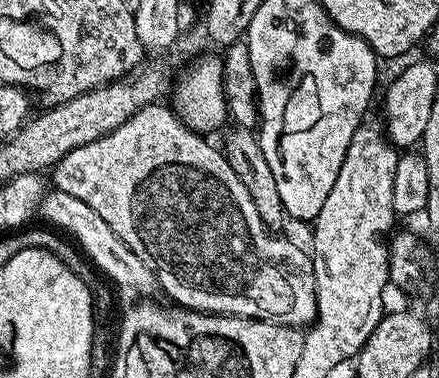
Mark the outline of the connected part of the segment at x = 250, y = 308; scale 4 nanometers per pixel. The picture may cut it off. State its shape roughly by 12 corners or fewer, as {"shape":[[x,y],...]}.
{"shape":[[158,101],[51,175],[176,306],[308,328],[310,252]]}

